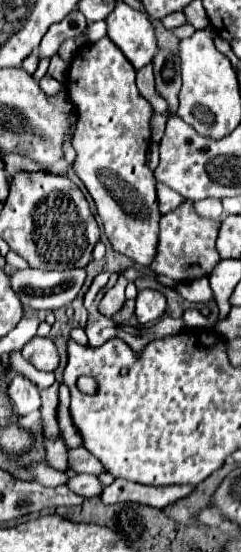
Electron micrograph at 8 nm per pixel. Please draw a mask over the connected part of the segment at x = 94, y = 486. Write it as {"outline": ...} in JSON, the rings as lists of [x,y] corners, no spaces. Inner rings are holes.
{"outline":[[[74,475],[68,479],[68,489],[72,489],[74,493],[82,495],[82,497],[94,497],[100,495],[102,483],[98,481],[96,475]]]}

